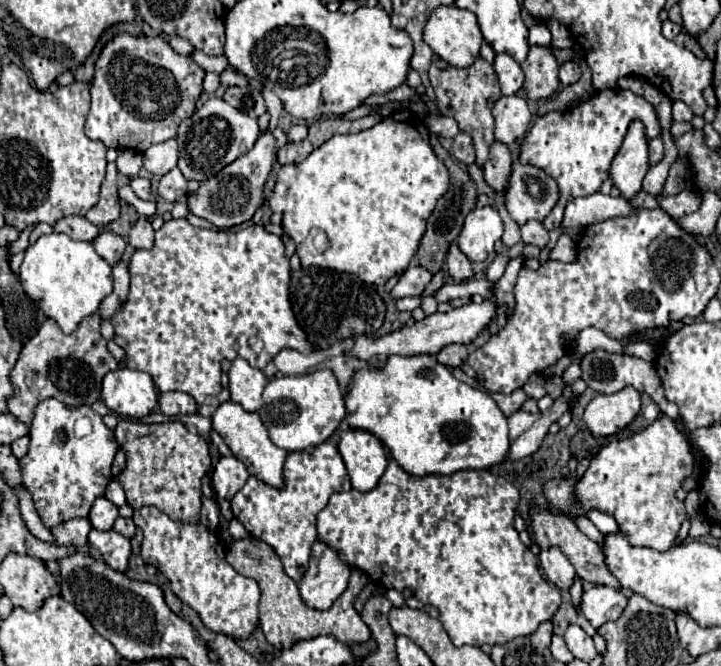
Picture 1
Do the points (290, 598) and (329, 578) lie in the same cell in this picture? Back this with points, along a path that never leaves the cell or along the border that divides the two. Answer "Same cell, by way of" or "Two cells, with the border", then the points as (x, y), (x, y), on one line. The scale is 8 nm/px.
Two cells, with the border (297, 582), (302, 601), (308, 607), (317, 610), (328, 610), (332, 607), (334, 601), (348, 588), (351, 568)

